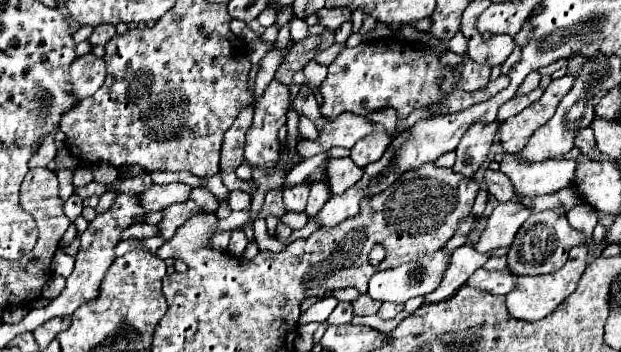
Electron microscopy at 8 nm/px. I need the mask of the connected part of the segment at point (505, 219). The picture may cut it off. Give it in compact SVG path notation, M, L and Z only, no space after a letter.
M513 202L499 204L487 218L487 226L485 226L475 250L485 254L495 248L509 246L513 242L517 230L521 228L521 224L529 216L531 216L531 210L523 204L517 204L517 202L515 204Z

